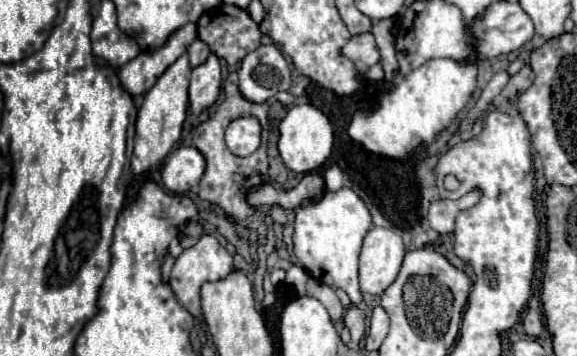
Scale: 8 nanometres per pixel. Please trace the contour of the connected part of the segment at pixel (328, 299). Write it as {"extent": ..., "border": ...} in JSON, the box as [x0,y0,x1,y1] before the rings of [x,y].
{"extent":[307,278,343,324],"border":[[[311,278],[307,282],[307,294],[309,296],[315,296],[327,308],[333,324],[339,324],[341,322],[341,318],[343,318],[343,306],[341,306],[337,294],[329,286],[325,286],[323,282],[317,282],[317,280]]]}

